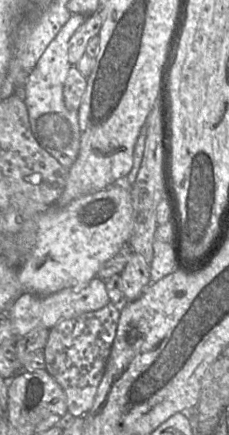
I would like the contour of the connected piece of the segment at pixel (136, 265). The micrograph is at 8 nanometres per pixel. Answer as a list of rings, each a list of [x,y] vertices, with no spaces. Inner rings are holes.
[[[132,253],[125,268],[120,275],[120,290],[124,294],[126,301],[138,299],[152,283],[150,278],[150,264],[143,256]]]

